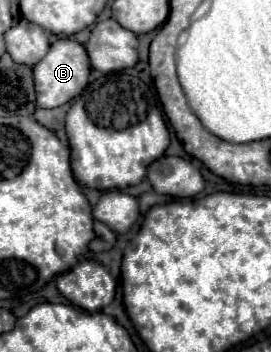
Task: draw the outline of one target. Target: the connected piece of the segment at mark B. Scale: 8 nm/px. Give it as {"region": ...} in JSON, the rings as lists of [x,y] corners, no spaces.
{"region":[[[57,39],[49,53],[33,67],[33,81],[37,91],[37,107],[61,107],[69,103],[73,97],[77,97],[89,83],[91,63],[87,57],[87,51],[81,43],[73,39]]]}

